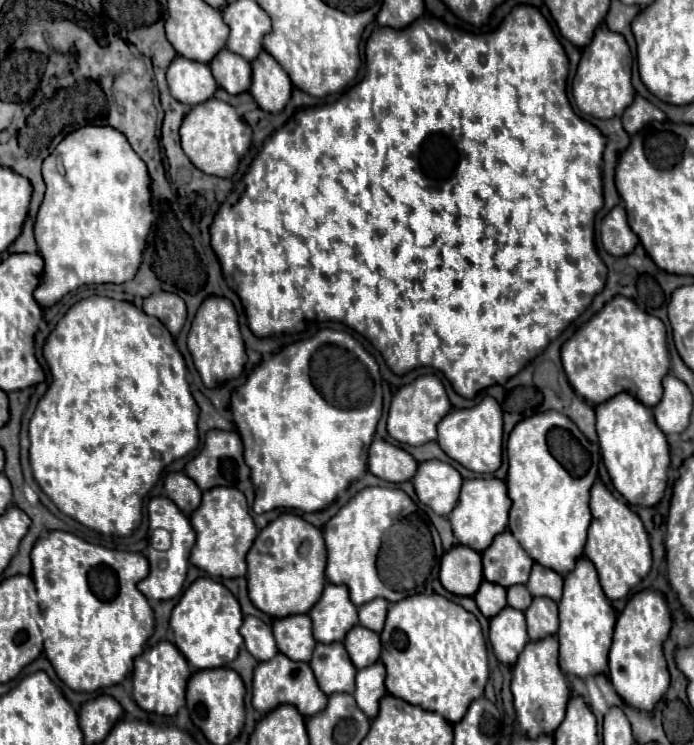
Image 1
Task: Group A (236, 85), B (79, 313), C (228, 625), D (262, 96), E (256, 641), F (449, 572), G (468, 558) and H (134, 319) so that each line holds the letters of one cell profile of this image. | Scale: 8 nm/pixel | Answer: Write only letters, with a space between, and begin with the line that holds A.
A
B H
C
D
E
F G

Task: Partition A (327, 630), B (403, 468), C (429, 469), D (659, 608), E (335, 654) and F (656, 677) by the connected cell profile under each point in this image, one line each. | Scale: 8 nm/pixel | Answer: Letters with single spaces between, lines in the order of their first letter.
A
B
C
D F
E

